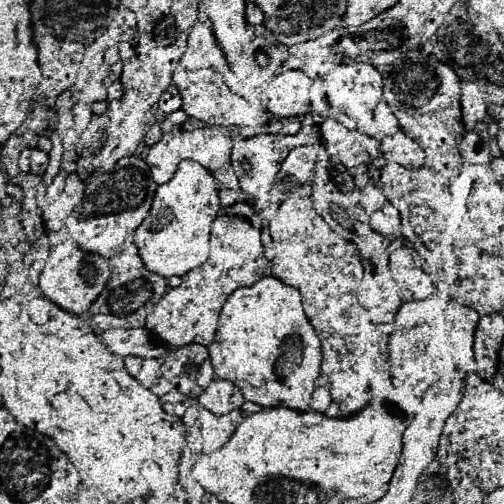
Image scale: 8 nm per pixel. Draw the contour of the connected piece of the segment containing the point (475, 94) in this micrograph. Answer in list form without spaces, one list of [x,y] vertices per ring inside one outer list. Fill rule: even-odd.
[[[466,81],[462,85],[462,125],[466,129],[474,127],[484,113],[486,113],[484,93],[478,89],[476,83]]]

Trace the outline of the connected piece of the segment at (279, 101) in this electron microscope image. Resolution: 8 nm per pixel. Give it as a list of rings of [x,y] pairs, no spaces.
[[[280,69],[264,89],[264,99],[272,115],[276,117],[292,117],[304,115],[308,105],[308,91],[312,87],[312,79],[302,71]]]

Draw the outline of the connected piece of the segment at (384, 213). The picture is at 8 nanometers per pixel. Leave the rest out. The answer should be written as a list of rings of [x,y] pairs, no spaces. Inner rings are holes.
[[[384,205],[382,209],[378,209],[374,215],[370,215],[370,225],[376,233],[392,237],[400,233],[400,215],[392,205]]]

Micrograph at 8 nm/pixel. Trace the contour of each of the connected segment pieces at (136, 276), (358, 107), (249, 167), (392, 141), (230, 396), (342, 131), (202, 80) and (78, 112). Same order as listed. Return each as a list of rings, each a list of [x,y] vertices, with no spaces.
[[[130,245],[126,251],[114,255],[110,259],[110,269],[112,269],[112,277],[106,281],[106,285],[100,291],[100,295],[96,297],[96,301],[92,301],[92,305],[88,307],[94,323],[98,325],[100,331],[116,329],[116,327],[126,327],[126,329],[142,327],[146,321],[146,315],[148,315],[148,305],[166,291],[166,279],[158,273],[144,269],[144,265],[140,261],[140,253],[134,245]]]
[[[352,63],[352,65],[338,65],[330,73],[322,77],[328,85],[328,105],[336,115],[350,115],[358,121],[358,129],[364,133],[376,133],[372,123],[372,113],[378,101],[382,101],[382,81],[376,67],[368,63]]]
[[[311,115],[304,118],[304,123],[296,135],[254,135],[254,137],[242,139],[234,135],[231,147],[232,173],[238,177],[238,185],[242,191],[250,193],[252,197],[260,195],[264,187],[270,187],[270,181],[274,179],[274,173],[278,173],[280,163],[284,157],[300,145],[316,145],[321,139],[319,126],[314,122]]]
[[[394,133],[390,137],[382,137],[380,141],[380,151],[384,153],[384,157],[392,163],[398,163],[402,167],[408,167],[408,169],[416,169],[422,165],[422,151],[418,149],[418,145],[404,137],[402,133]]]
[[[214,379],[200,395],[200,407],[204,407],[206,411],[210,413],[216,413],[216,415],[224,415],[228,411],[234,411],[242,405],[242,395],[240,391],[236,391],[236,387],[228,381],[220,381],[220,379]]]
[[[328,119],[328,121],[322,125],[322,139],[324,139],[328,145],[342,141],[346,135],[348,135],[348,129],[342,127],[342,125],[340,125],[338,121],[334,121],[334,119]]]
[[[178,65],[172,73],[172,83],[184,101],[184,111],[194,121],[202,123],[214,123],[214,125],[256,125],[258,113],[254,107],[250,107],[244,99],[232,95],[228,87],[224,85],[224,79],[218,71],[212,67],[200,67],[198,71],[186,71],[182,65]]]
[[[76,103],[72,109],[70,109],[70,113],[72,113],[72,117],[74,117],[74,123],[72,123],[72,127],[80,133],[84,127],[86,127],[86,123],[88,123],[88,119],[90,119],[90,105],[88,103]]]

